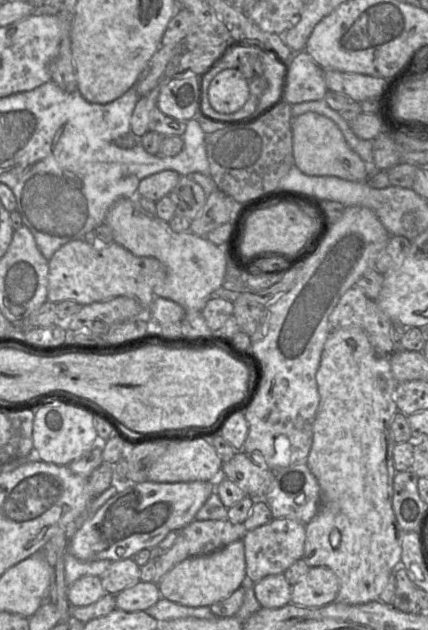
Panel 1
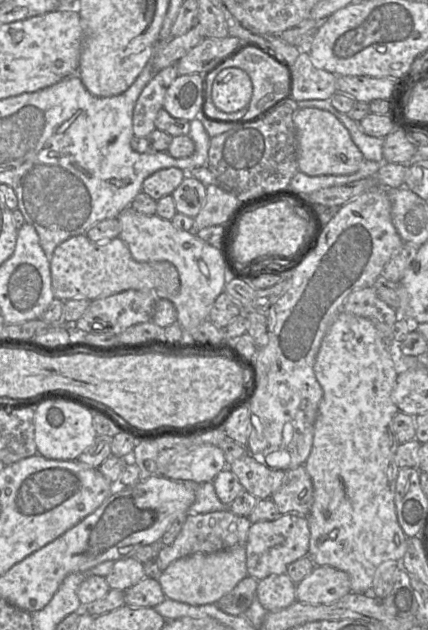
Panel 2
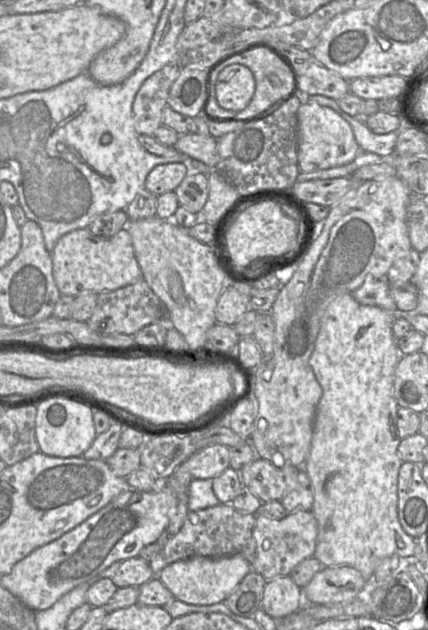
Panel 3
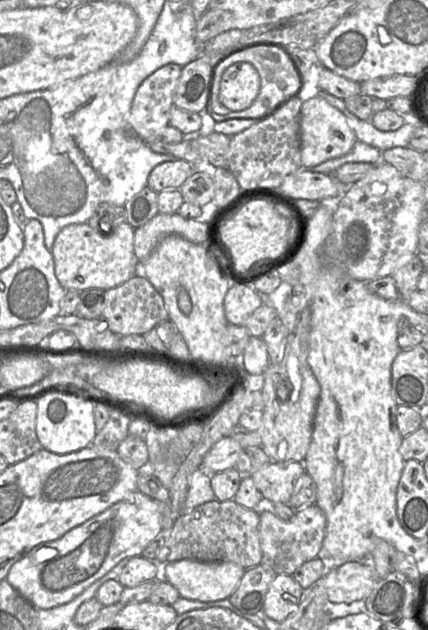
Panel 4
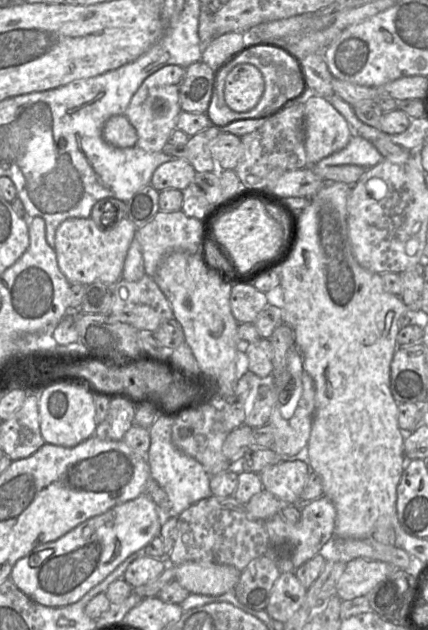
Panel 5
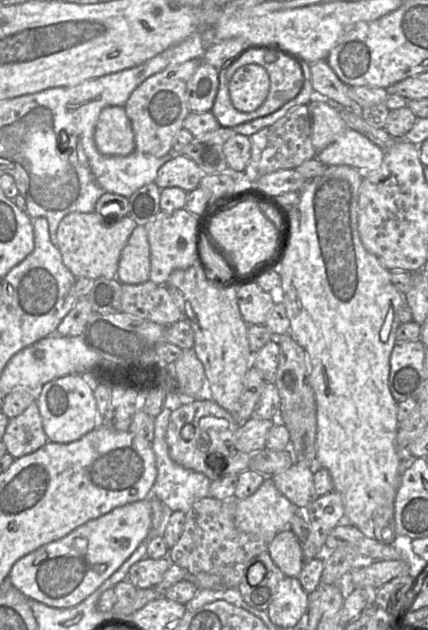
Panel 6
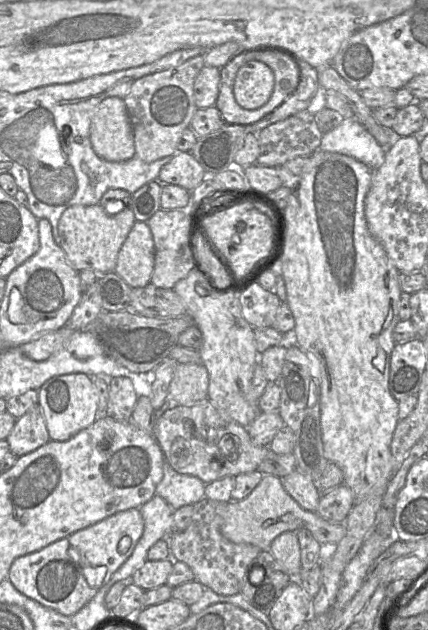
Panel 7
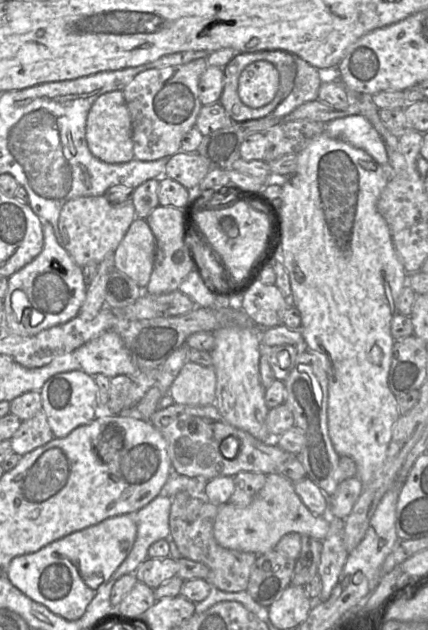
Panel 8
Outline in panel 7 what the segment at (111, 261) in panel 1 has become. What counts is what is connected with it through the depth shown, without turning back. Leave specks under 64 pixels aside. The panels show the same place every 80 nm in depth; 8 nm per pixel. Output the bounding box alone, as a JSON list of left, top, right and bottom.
[59,204,135,274]

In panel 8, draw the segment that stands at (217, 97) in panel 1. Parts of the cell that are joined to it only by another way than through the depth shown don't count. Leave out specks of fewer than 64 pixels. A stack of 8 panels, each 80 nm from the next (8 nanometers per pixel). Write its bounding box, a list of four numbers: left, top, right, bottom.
[238,61,280,108]

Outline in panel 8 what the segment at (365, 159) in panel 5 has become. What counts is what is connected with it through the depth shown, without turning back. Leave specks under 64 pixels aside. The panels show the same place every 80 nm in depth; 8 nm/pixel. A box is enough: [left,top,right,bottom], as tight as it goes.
[324,115,391,180]

